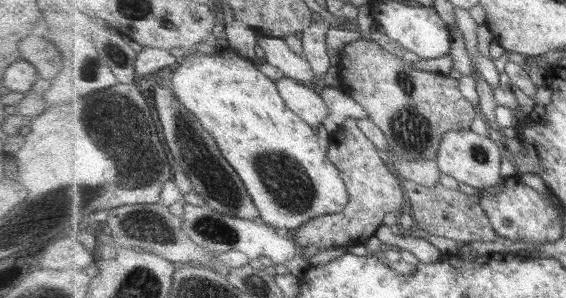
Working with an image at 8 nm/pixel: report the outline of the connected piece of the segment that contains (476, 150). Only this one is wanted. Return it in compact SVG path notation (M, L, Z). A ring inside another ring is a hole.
M450 131L442 138L436 160L443 173L480 191L497 187L505 181L500 176L500 163L505 153L502 144L495 140L492 141L488 136L478 135L474 131Z

